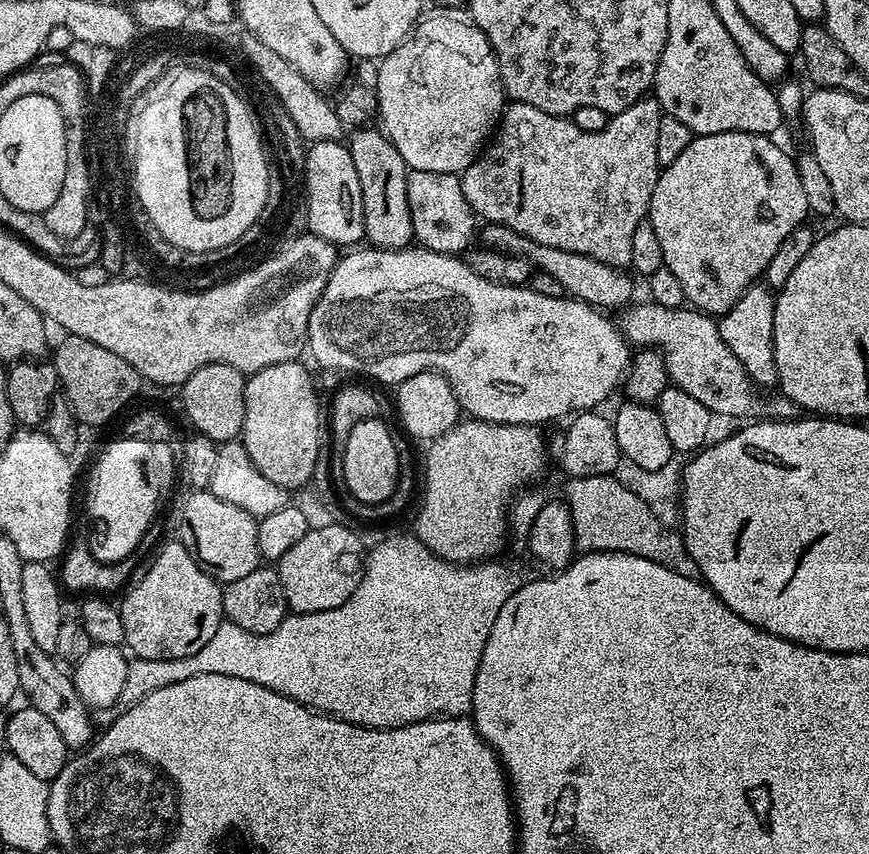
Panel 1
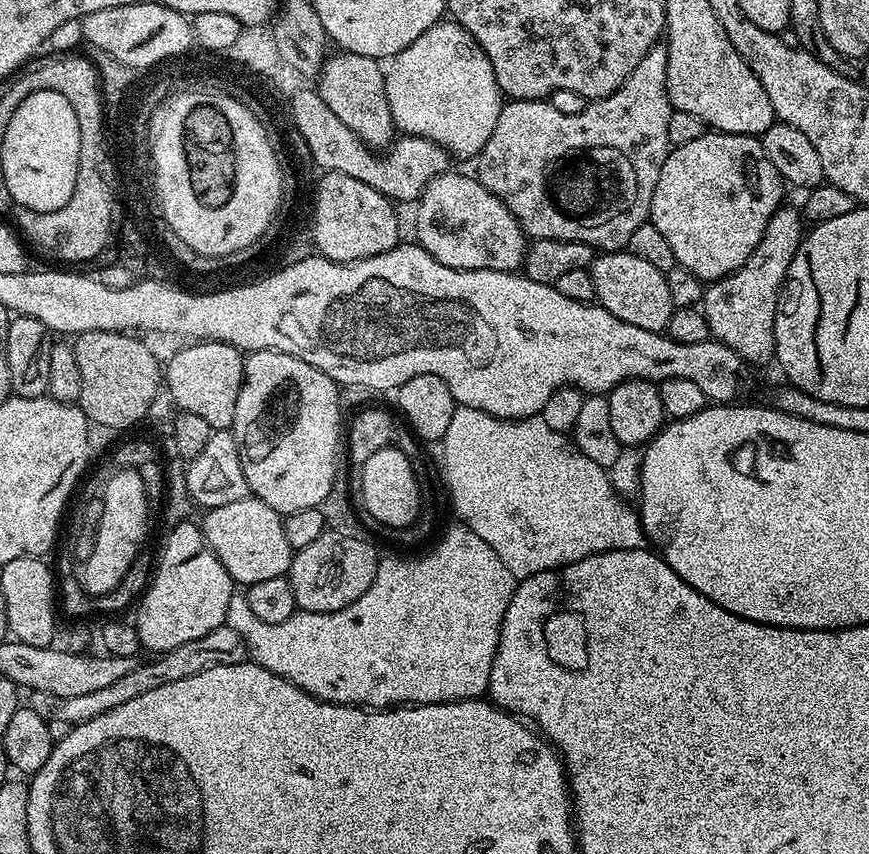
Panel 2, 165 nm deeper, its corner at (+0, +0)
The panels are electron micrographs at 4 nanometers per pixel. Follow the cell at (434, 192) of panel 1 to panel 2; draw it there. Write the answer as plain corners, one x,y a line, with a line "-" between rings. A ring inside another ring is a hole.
449,170
442,174
438,174
424,187
420,199
415,201
414,208
416,208
415,243
426,249
438,262
442,262
442,266
450,266
454,270
498,270
499,272
516,272
517,269
523,265
524,249
526,247
526,233
524,229
520,227
520,223
516,221
514,214
510,214
508,207
494,194
490,194
490,190
486,190
486,186
482,186
475,175
468,174
468,176
463,176
462,173
455,172
455,170

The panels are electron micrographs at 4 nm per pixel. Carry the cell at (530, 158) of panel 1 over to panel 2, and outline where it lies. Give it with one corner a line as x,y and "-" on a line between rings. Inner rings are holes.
658,42
648,51
646,58
642,58
642,62
638,62
634,74
630,74
630,78
626,78
626,82
621,88
614,90
614,94
604,97
603,100
591,101
586,106
586,110
582,110
582,114
561,114
559,110
554,110
554,106
547,99
509,99
503,105
494,132
475,161
474,175
482,186
486,186
486,190
490,190
490,194
494,194
508,207
510,214
514,214
514,218
529,237
537,240
586,242
592,249
599,250
601,253
619,252
627,249
630,234
634,234
634,230
638,230
638,226
642,226
649,219
648,211
650,210
650,202
654,198
654,186
658,186
658,174
662,174
662,162
666,162
670,151
670,145
666,138
666,126
670,122
670,114
674,109
666,90
667,57
667,47

